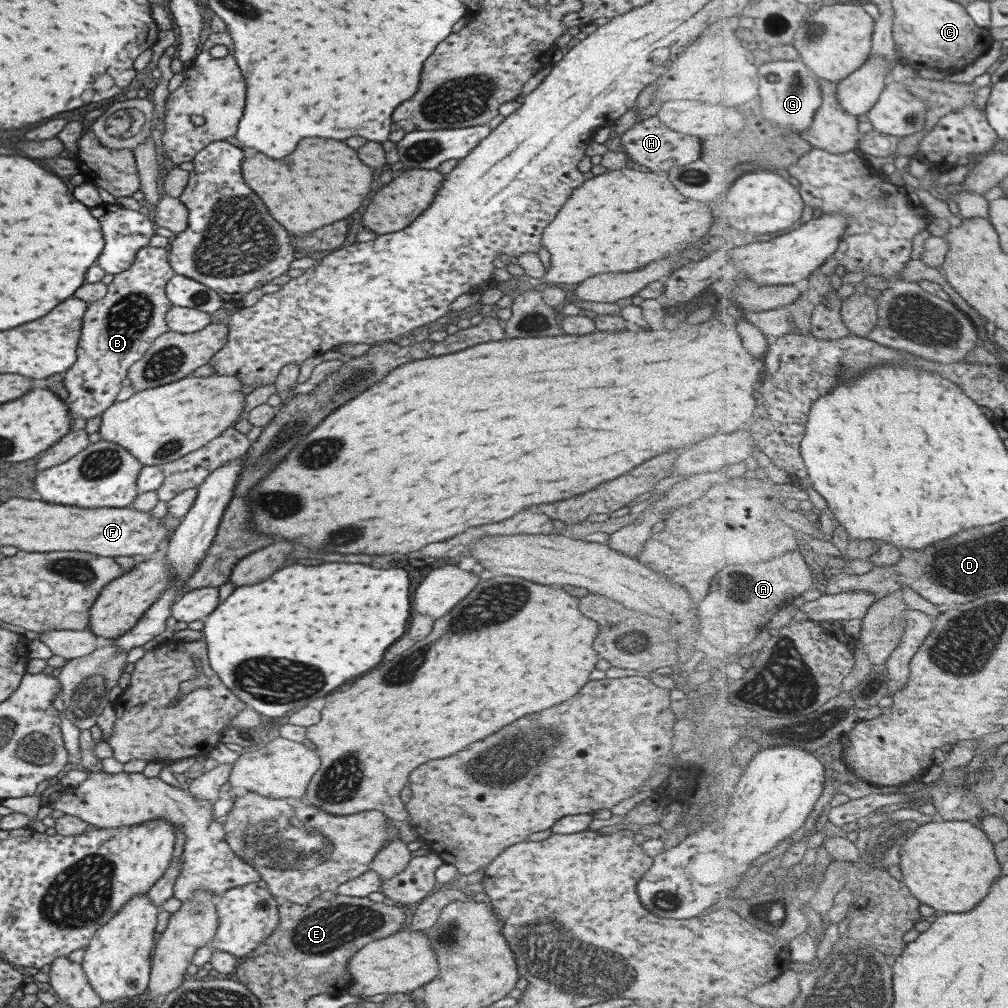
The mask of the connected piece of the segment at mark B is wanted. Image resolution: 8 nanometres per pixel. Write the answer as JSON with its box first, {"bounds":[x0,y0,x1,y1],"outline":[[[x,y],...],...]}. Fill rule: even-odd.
{"bounds":[62,244,174,420],"outline":[[[148,244],[139,248],[127,271],[113,275],[103,298],[87,303],[77,340],[75,364],[63,372],[62,380],[63,388],[69,394],[63,400],[77,418],[89,420],[109,408],[121,390],[120,382],[125,380],[127,368],[143,356],[154,339],[169,331],[164,318],[172,304],[164,288],[174,271],[168,264],[167,252],[167,247]]]}

